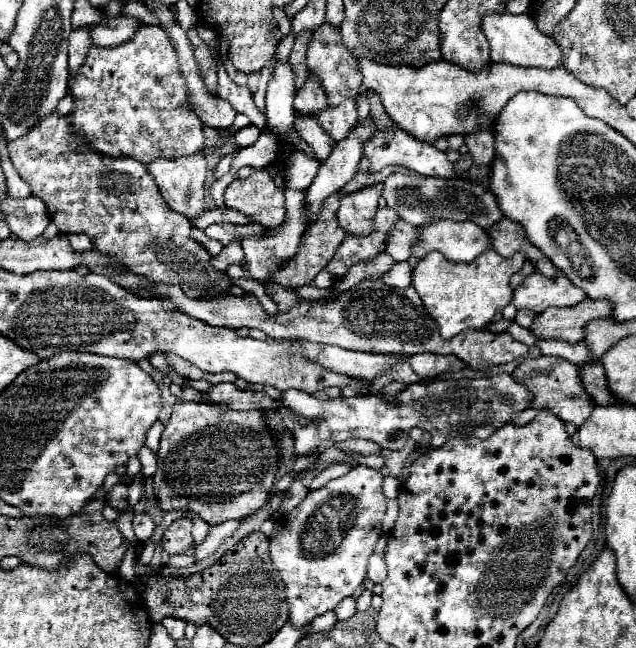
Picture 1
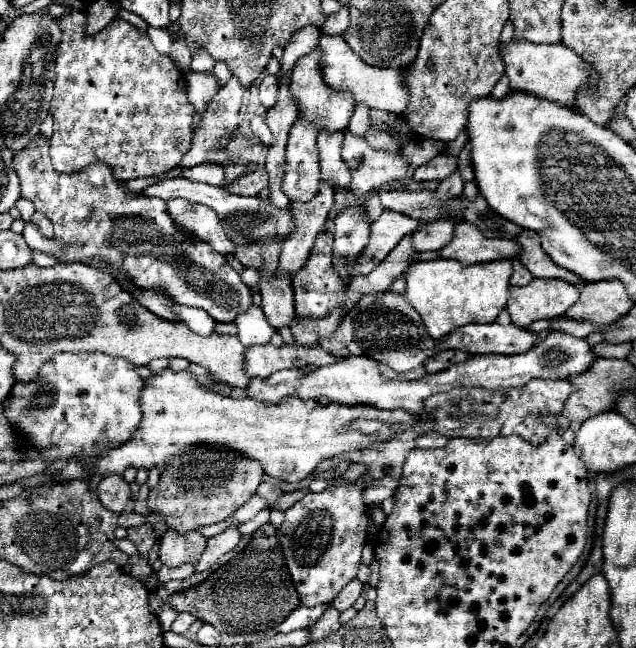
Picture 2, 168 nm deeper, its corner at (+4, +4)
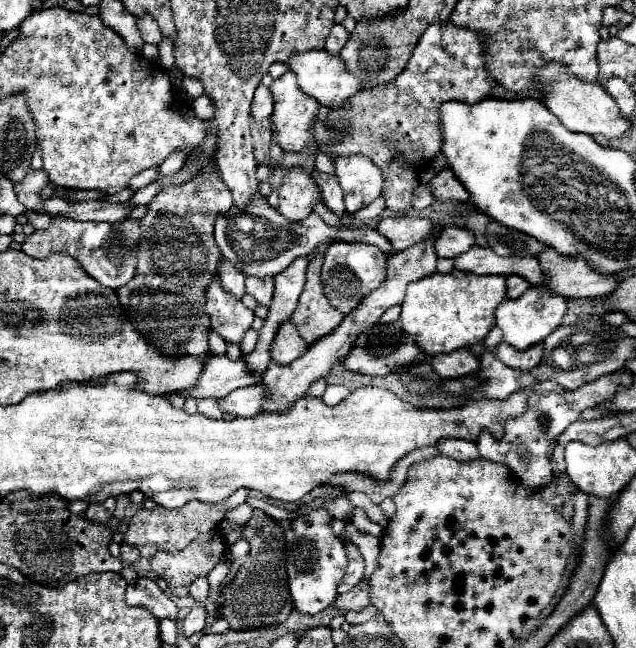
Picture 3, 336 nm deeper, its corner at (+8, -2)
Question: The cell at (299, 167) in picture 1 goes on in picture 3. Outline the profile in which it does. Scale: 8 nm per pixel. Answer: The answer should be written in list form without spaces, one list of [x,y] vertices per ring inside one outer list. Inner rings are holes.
[[[287,169],[283,177],[283,187],[279,189],[279,213],[291,223],[299,223],[313,211],[313,205],[317,201],[319,201],[319,189],[313,177],[303,169]]]

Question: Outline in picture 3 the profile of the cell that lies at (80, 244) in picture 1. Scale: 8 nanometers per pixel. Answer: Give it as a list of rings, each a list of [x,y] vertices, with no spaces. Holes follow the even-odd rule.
[[[215,331],[209,333],[209,347],[211,347],[211,353],[213,355],[225,355],[225,351],[227,351],[225,341]]]

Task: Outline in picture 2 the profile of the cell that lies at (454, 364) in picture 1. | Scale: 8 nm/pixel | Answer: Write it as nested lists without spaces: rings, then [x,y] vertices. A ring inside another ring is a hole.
[[[439,351],[433,357],[429,357],[429,361],[425,361],[425,369],[427,369],[427,373],[437,373],[437,371],[449,369],[451,365],[465,361],[467,357],[469,357],[469,353],[465,353],[465,351]]]

